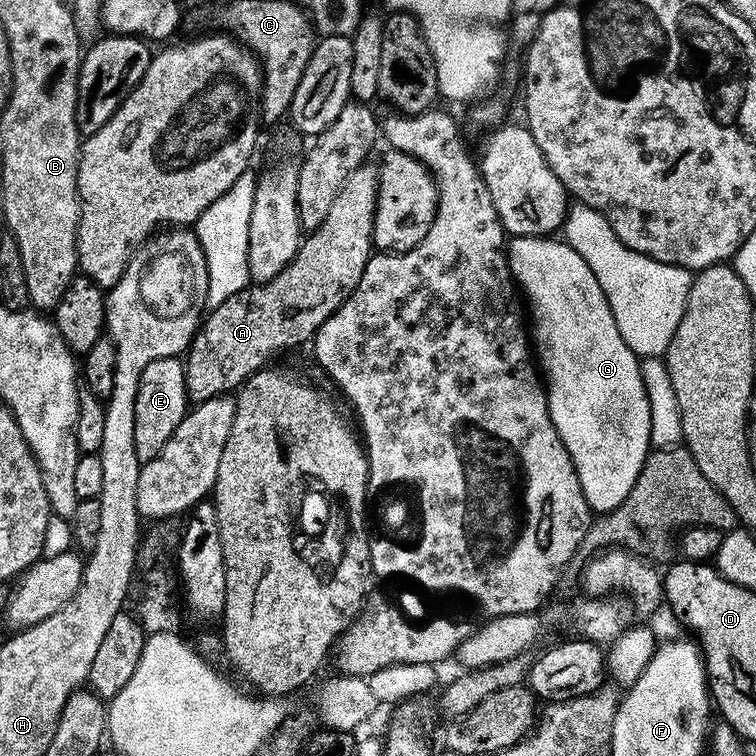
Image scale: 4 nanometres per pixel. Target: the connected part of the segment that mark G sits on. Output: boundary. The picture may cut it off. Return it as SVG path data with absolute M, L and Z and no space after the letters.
M517 236L507 245L507 250L508 269L512 271L512 278L516 281L519 291L526 297L527 307L528 304L532 307L532 316L530 312L530 336L534 341L535 359L546 377L548 409L552 415L554 426L574 462L574 470L578 474L578 482L582 482L582 494L586 494L586 502L589 508L596 514L614 510L630 494L630 490L644 465L644 459L650 451L650 402L646 398L646 386L642 382L642 374L640 373L641 361L636 353L630 350L630 346L626 346L622 334L618 334L618 322L614 322L610 302L606 302L606 294L603 293L602 286L599 285L594 270L590 270L590 266L582 258L582 254L575 252L563 239L545 238L543 236Z

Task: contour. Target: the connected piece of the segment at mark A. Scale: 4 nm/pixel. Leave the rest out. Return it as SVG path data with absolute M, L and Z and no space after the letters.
M365 162L360 164L356 170L343 182L342 188L334 198L334 204L330 207L330 212L326 215L325 221L322 222L316 231L309 231L303 237L302 243L296 252L296 256L289 262L288 265L274 278L264 283L249 283L248 287L238 290L238 294L230 294L230 298L226 298L226 302L215 305L211 309L212 313L205 315L201 319L199 327L196 329L196 335L192 337L191 344L186 349L186 357L183 361L184 366L184 381L186 382L186 390L188 391L189 401L193 405L206 402L207 399L212 399L215 396L223 396L225 394L232 394L239 389L240 385L253 376L254 373L260 371L269 363L271 356L278 352L284 352L287 348L296 348L299 344L304 344L315 337L318 329L324 325L326 318L330 318L342 306L342 302L346 302L346 298L350 298L350 294L358 286L358 282L362 278L362 270L366 270L366 262L369 256L373 255L374 245L372 242L372 219L374 218L374 210L376 209L376 191L378 190L378 174L379 167L375 163Z

